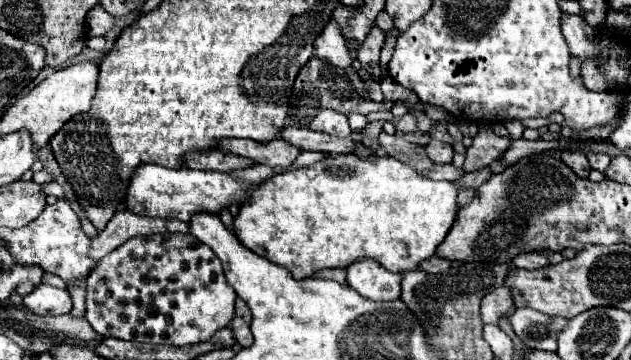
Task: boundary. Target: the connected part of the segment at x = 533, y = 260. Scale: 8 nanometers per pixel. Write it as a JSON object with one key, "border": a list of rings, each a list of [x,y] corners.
{"border":[[[522,252],[522,256],[516,256],[512,260],[512,264],[516,268],[524,268],[524,270],[536,270],[536,268],[542,268],[548,264],[548,258],[540,252]]]}

